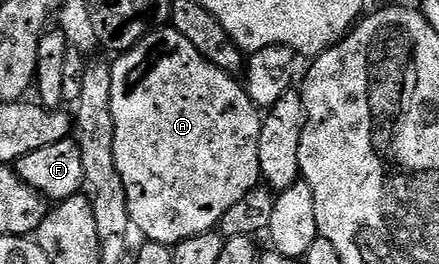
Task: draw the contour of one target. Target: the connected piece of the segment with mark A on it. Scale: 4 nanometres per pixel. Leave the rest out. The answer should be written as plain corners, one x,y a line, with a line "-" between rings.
153,28
132,47
123,51
116,63
111,63
112,91
112,116
114,118
114,164
118,170
118,176
122,182
122,188
126,192
126,204
128,216
133,227
136,226
145,235
149,242
157,242
159,246
174,247
180,241
190,237
198,237
208,231
215,231
220,225
222,216
238,204
238,200
246,197
250,191
257,189
261,181
260,165
258,164
258,136
260,135
261,111
250,100
250,96
244,91
243,85
233,75
224,70
219,70
213,62
208,62
182,32
171,28

